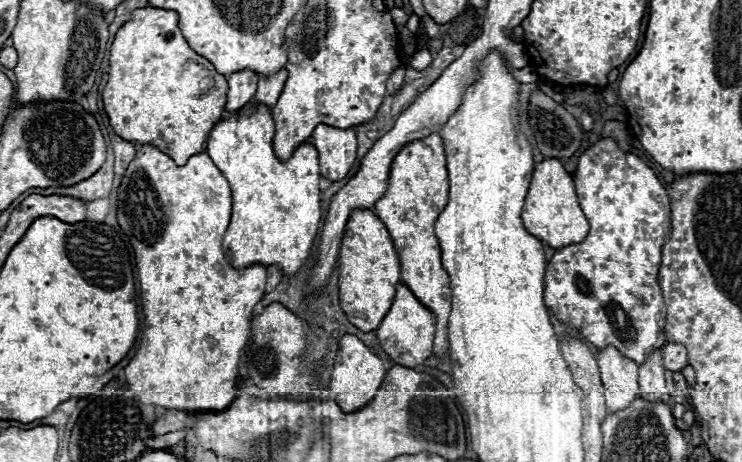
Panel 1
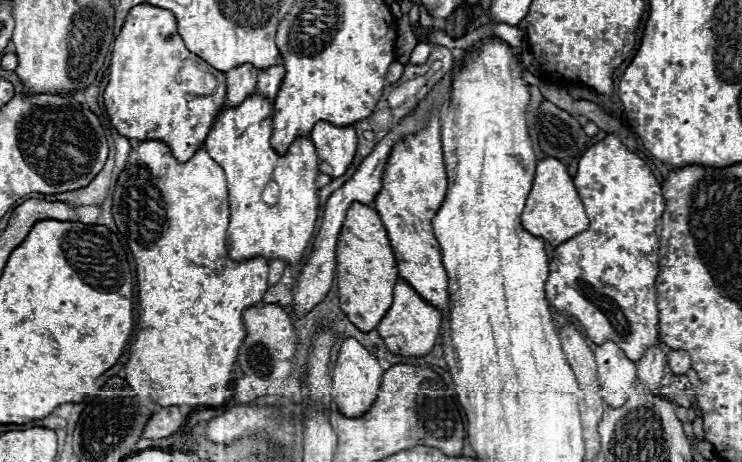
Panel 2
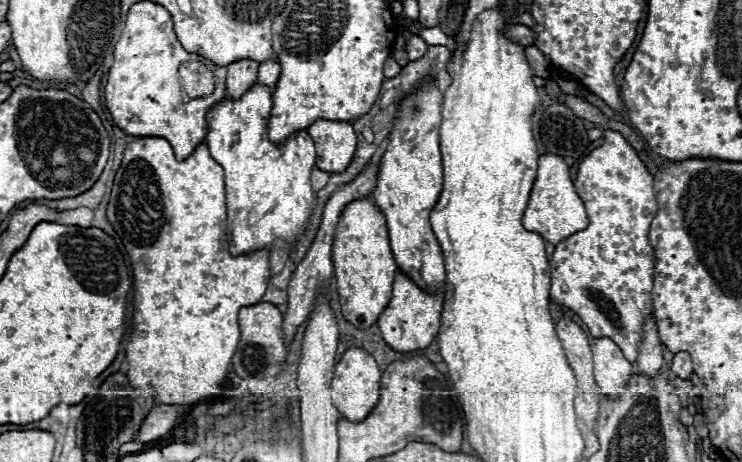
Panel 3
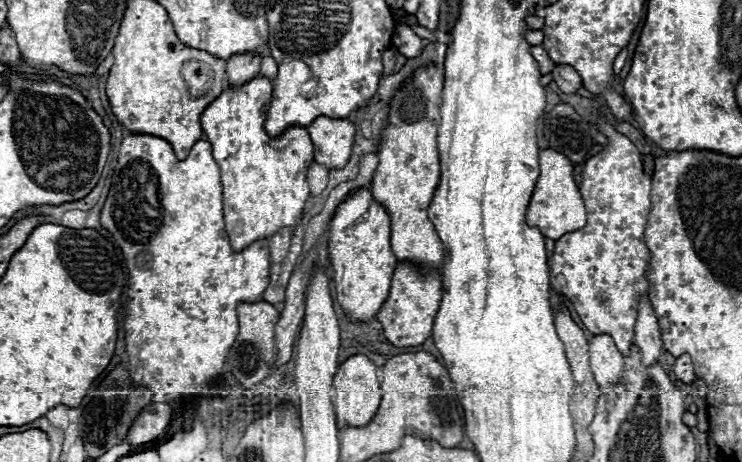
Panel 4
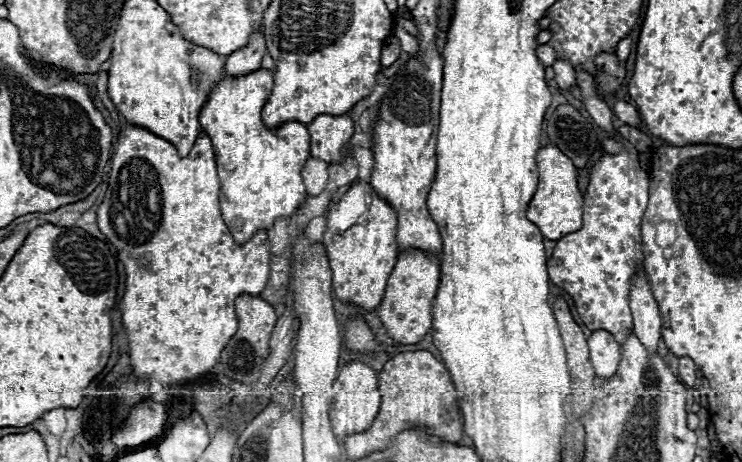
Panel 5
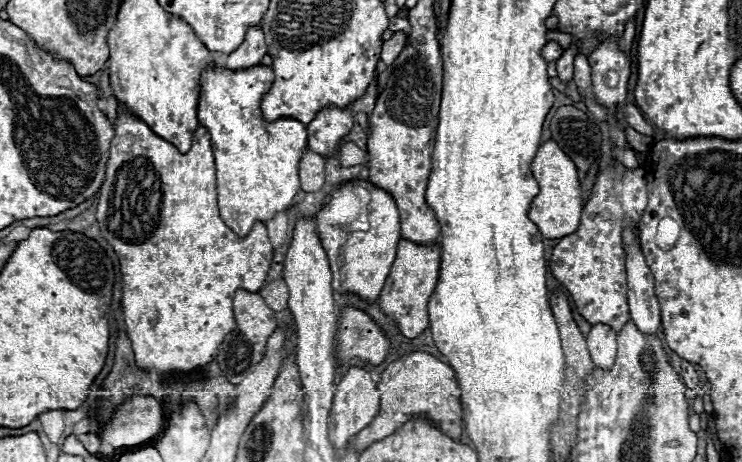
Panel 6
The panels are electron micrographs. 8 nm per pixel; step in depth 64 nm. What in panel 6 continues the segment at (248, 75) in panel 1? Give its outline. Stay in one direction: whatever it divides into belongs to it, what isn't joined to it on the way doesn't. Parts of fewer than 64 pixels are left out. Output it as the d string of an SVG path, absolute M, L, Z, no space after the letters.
M252 26L252 28L248 28L244 42L232 54L228 54L226 68L244 70L244 68L256 66L256 64L260 64L264 54L266 54L264 32L258 26Z

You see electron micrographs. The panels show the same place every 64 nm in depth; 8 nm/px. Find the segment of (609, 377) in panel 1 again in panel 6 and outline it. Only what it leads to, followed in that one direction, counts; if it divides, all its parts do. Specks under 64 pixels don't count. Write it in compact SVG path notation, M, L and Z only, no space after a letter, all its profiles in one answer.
M594 324L586 336L594 366L612 368L616 360L616 332L606 324Z

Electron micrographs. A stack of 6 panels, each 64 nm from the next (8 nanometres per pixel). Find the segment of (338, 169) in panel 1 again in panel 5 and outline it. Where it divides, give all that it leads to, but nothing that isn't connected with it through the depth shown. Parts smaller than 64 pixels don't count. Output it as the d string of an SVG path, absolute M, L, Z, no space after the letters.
M318 114L310 124L310 154L332 164L344 160L348 150L348 140L354 132L354 122L348 114L332 116Z

